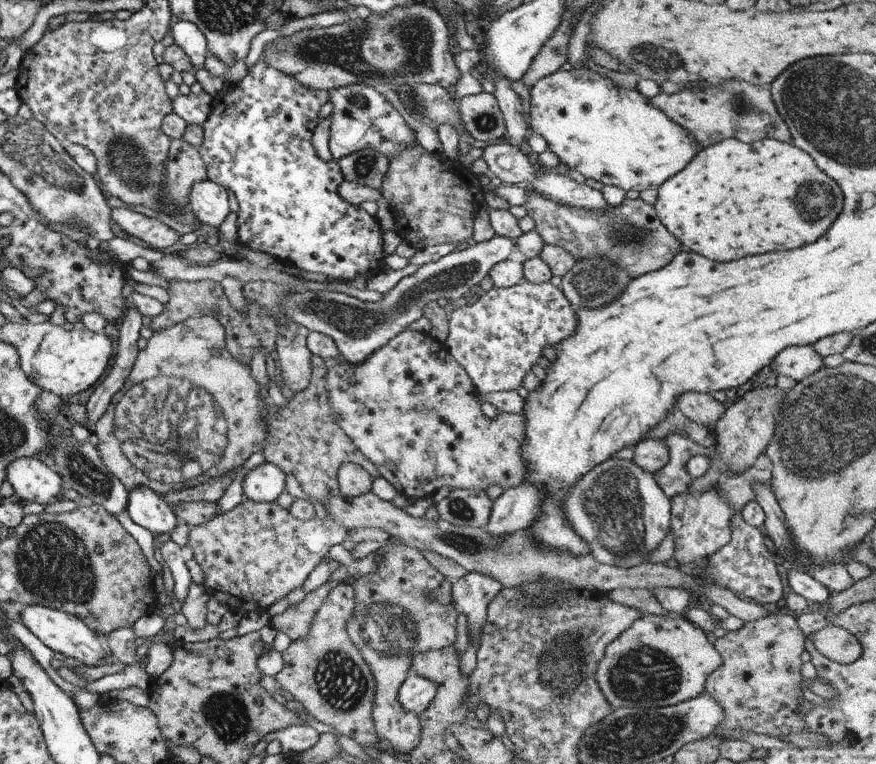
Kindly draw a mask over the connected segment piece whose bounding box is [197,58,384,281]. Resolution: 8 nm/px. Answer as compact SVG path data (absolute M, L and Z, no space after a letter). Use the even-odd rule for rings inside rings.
M259 58L242 80L229 84L212 97L211 111L201 126L202 142L197 150L206 169L206 179L231 190L237 199L239 245L271 255L305 272L323 274L328 279L353 281L358 276L367 279L383 267L381 229L367 212L338 196L336 187L344 179L335 160L323 162L315 155L312 133L318 124L317 112L326 102L327 91L301 87L293 78L266 66Z

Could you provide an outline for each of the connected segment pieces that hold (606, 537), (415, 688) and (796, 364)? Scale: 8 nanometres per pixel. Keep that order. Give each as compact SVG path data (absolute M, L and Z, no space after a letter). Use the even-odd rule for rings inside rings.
M610 458L595 465L566 489L566 495L562 498L562 516L572 532L587 544L590 556L597 563L628 569L646 563L646 558L668 534L670 500L653 481L652 475L633 461Z
M408 671L399 686L396 700L403 710L419 715L423 713L434 698L436 687L421 676Z
M792 345L781 350L769 366L776 376L785 376L797 382L814 374L823 365L811 345Z

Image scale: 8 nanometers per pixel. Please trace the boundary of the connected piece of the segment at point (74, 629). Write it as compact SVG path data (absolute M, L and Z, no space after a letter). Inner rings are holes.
M25 605L21 610L20 622L33 636L37 637L43 645L63 656L73 658L87 667L97 667L110 655L104 640L89 629L78 617L67 612L51 609L40 605Z

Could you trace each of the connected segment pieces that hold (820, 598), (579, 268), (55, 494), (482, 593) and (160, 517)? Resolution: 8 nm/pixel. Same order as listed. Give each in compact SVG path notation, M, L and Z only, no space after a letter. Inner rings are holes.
M797 568L788 569L787 586L794 594L801 596L810 606L817 607L827 602L831 592L817 583L807 572Z
M592 255L583 257L568 269L568 272L561 277L560 292L565 296L569 305L577 309L595 309L603 307L613 300L616 300L627 287L631 278L622 267L610 262L604 255Z
M24 457L11 462L5 479L13 489L14 498L23 503L50 505L61 501L62 479L45 459Z
M467 573L450 586L453 606L467 617L469 641L479 637L486 618L486 607L501 588L491 578L478 573Z
M151 485L129 491L125 510L135 525L151 535L171 533L178 524L172 508L153 492Z

